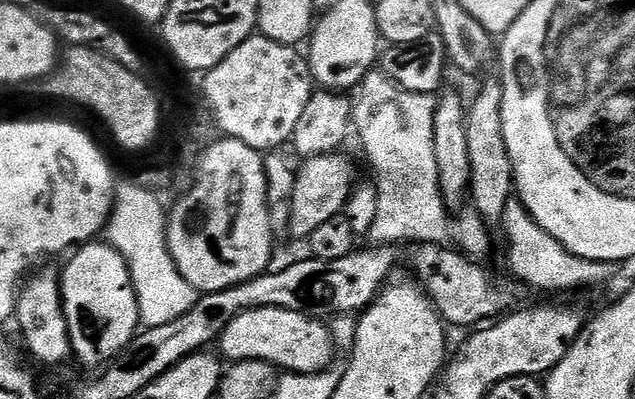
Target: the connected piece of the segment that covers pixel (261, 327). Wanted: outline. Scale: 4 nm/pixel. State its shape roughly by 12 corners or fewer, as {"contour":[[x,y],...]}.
{"contour":[[262,307],[218,342],[229,362],[290,373],[333,364],[332,330],[306,313]]}

